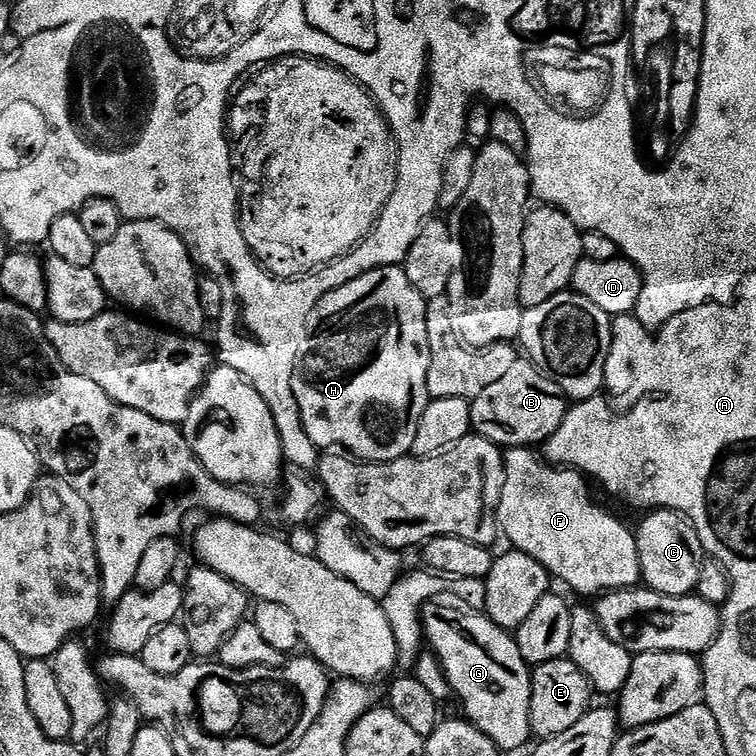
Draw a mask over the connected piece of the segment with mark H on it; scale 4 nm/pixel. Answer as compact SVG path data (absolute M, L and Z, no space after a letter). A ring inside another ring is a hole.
M386 266L370 270L346 282L346 286L338 286L338 290L323 296L316 304L314 316L317 321L324 320L324 329L317 336L316 333L309 335L300 347L300 357L296 360L292 379L294 398L298 402L302 426L306 434L310 434L310 442L314 442L314 446L321 450L343 450L364 462L387 462L409 455L414 446L414 434L418 434L418 422L430 399L426 386L426 378L432 361L432 347L428 341L428 301L422 294L418 294L418 290L414 290L414 286L410 286L410 278L406 278L403 267Z

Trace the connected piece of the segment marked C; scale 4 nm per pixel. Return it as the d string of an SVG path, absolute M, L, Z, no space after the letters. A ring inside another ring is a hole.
M657 508L635 529L638 562L643 583L655 592L686 596L696 592L696 583L706 563L706 553L698 538L698 530L672 508Z

